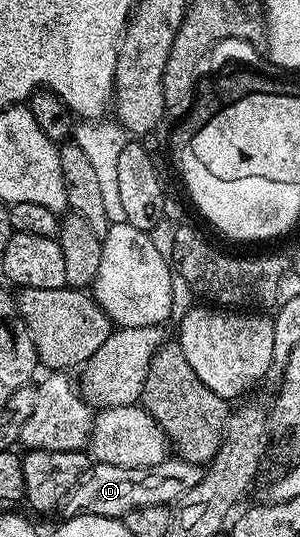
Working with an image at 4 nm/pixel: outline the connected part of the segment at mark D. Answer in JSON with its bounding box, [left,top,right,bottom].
[60,458,203,518]

